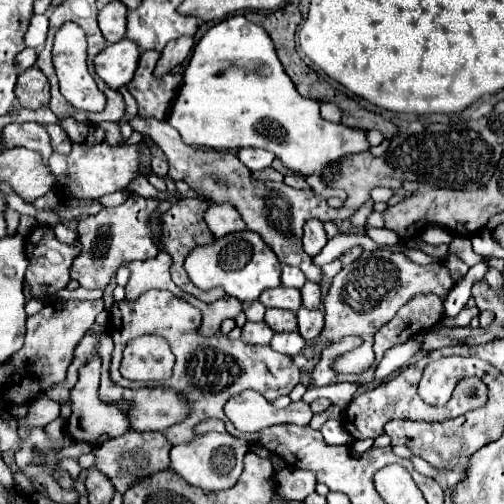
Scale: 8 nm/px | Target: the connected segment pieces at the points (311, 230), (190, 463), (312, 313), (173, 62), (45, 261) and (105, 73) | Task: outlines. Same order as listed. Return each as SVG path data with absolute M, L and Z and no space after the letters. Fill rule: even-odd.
M309 220L305 224L305 234L303 234L303 248L309 256L315 256L323 250L323 246L327 244L327 234L323 230L323 222L317 220Z
M207 432L203 436L193 438L193 442L177 444L171 448L171 462L169 470L175 470L181 478L185 478L189 484L203 488L207 492L215 490L227 490L235 486L243 472L243 456L249 452L249 444L245 440L239 440L231 434L217 434Z
M299 308L297 320L299 320L297 332L299 332L307 342L315 340L315 338L321 334L321 330L323 330L323 310Z
M179 38L179 40L169 42L165 46L165 50L161 52L161 58L157 60L153 76L161 78L163 74L167 74L169 70L173 70L175 66L183 64L189 58L191 48L193 48L193 38Z
M37 228L34 229L26 240L25 249L29 258L29 268L25 274L27 284L31 286L33 296L49 290L57 292L67 286L69 282L69 268L73 258L81 252L81 244L69 246L61 244L53 230L47 228L43 238L37 244ZM31 246L31 252L29 252Z
M119 40L115 44L105 46L93 60L97 76L111 88L121 90L125 88L137 70L137 58L139 58L137 46L129 40Z

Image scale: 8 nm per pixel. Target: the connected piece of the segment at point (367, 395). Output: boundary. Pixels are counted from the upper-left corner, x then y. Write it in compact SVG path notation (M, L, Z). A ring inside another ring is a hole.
M431 352L427 354L425 358L421 358L419 362L413 362L409 364L401 374L397 374L395 378L387 380L387 382L381 382L377 388L373 390L367 390L363 394L359 394L357 398L351 400L351 404L347 406L345 410L345 418L343 418L343 424L345 424L345 430L355 438L355 440L365 440L365 438L377 438L379 434L383 434L383 426L389 422L389 420L395 420L395 418L405 418L405 420L425 420L425 422L437 422L437 420L447 420L447 418L455 418L471 408L477 408L477 406L483 406L485 404L485 394L477 392L475 396L469 396L469 398L463 398L463 400L455 400L451 398L449 404L445 404L443 408L433 408L431 404L425 404L421 400L421 396L417 394L417 384L421 380L421 374L423 374L423 368L433 362L435 358L439 358L439 352Z

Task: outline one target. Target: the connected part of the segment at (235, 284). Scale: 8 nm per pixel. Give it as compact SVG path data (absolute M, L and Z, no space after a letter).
M249 230L223 236L209 246L191 250L189 258L185 260L185 270L199 290L211 290L219 286L227 296L233 296L243 304L257 300L267 288L281 286L281 262L277 260L273 250L265 242L261 242L261 236Z

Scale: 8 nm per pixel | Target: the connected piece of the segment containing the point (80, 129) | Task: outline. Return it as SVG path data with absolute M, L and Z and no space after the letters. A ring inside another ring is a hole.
M59 118L59 126L77 142L81 142L83 138L87 138L87 132L89 132L89 126L87 124L81 124L77 122L75 118Z

